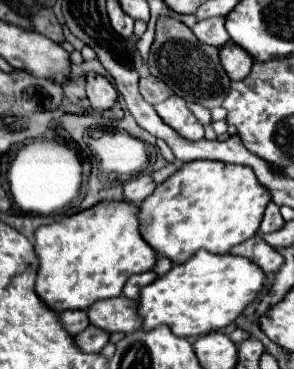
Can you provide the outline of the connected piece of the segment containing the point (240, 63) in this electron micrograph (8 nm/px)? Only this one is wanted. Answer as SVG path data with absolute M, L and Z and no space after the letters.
M228 41L220 49L220 63L222 63L222 67L226 69L226 73L232 81L240 81L250 73L252 65L254 65L254 59L248 51L238 47L234 41Z

